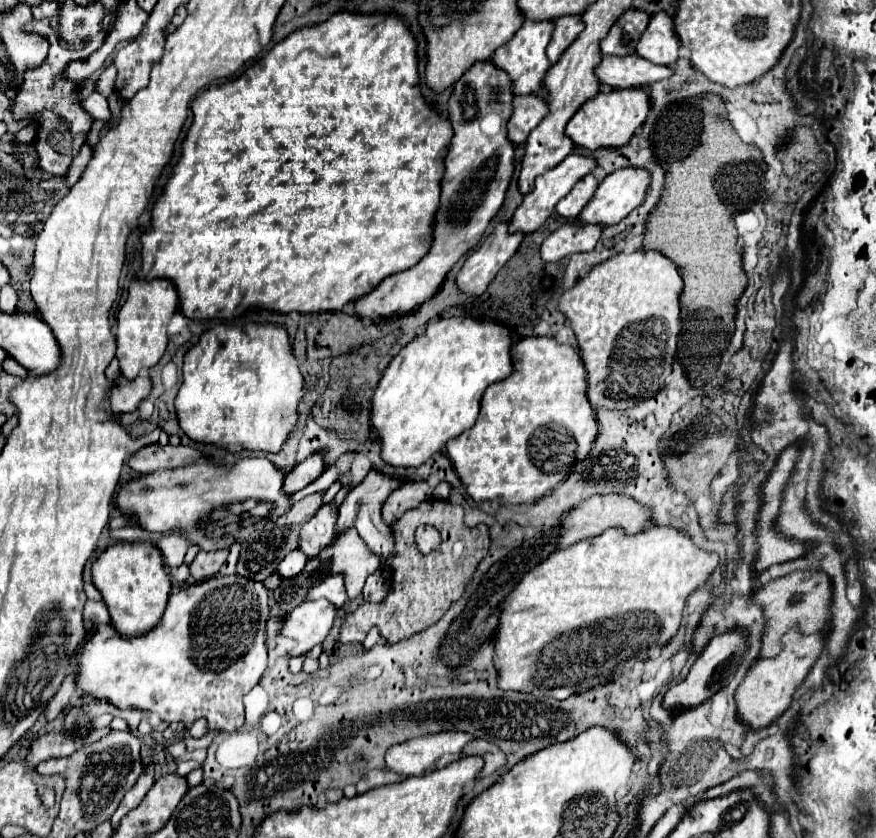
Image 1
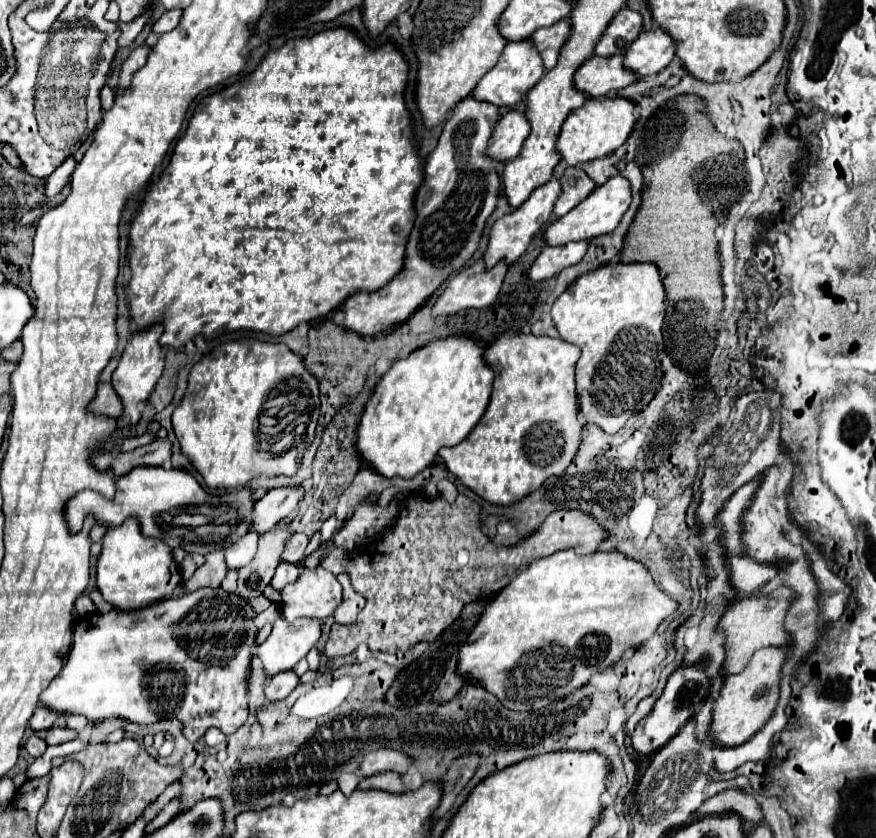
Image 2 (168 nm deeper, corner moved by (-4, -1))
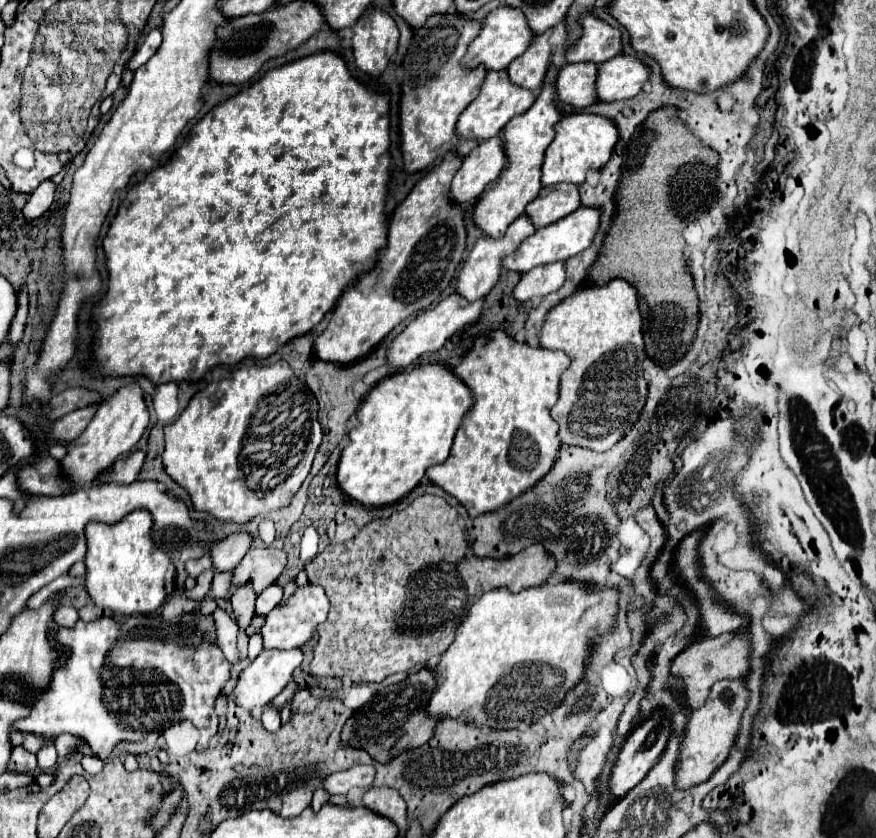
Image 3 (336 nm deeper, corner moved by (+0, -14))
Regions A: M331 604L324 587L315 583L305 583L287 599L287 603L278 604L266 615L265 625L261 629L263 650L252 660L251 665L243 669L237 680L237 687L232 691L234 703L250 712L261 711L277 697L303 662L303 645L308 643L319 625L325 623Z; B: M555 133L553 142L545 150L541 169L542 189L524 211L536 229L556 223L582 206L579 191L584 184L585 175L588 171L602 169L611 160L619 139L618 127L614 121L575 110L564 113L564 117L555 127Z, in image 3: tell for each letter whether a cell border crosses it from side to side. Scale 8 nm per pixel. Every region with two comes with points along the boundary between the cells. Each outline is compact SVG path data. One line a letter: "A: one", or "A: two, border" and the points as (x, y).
A: two, border (264, 648), (289, 649), (296, 646), (301, 648)
B: two, border (542, 186), (563, 181), (573, 182), (580, 187)

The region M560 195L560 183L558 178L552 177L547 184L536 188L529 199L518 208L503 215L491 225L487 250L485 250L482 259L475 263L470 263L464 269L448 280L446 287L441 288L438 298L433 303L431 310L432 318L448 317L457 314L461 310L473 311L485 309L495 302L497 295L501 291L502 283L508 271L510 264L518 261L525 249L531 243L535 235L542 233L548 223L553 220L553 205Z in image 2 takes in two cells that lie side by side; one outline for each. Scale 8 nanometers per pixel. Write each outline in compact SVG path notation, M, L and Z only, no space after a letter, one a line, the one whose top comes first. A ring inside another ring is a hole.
M552 177L547 184L536 188L529 199L518 208L512 209L511 212L503 215L502 218L496 220L491 225L491 232L489 232L489 239L487 250L485 250L482 262L485 270L492 270L492 268L499 263L504 265L514 264L518 261L520 256L525 252L525 249L531 243L531 239L535 235L542 233L546 229L548 223L553 220L553 205L555 200L560 195L560 183L558 178Z
M482 259L477 260L475 263L470 263L464 269L460 269L458 273L448 280L446 287L441 288L438 293L438 298L433 303L433 310L431 310L432 318L448 317L452 314L457 314L461 310L473 311L485 309L495 302L497 295L501 291L502 283L508 271L508 265L504 263L496 264L492 270L485 270Z

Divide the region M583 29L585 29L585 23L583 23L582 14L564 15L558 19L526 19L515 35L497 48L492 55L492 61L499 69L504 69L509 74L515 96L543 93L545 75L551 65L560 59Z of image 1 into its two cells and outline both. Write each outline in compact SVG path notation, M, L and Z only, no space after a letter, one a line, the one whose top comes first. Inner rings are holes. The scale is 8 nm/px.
M582 14L564 15L564 17L554 19L554 22L555 31L553 31L553 36L551 36L551 41L546 50L547 57L552 64L560 59L565 50L568 50L573 44L573 40L577 39L577 36L585 29Z
M526 19L515 35L498 47L492 55L493 63L496 63L499 69L504 69L512 79L515 96L543 93L545 75L552 65L546 50L553 31L555 31L554 19Z

